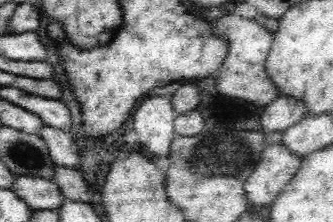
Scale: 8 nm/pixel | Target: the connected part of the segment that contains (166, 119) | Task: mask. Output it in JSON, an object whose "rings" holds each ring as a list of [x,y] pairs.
{"rings":[[[154,96],[142,100],[140,109],[136,110],[134,129],[140,133],[140,145],[144,151],[150,151],[154,155],[168,155],[170,143],[174,141],[175,121],[178,113],[175,113],[172,97]]]}

